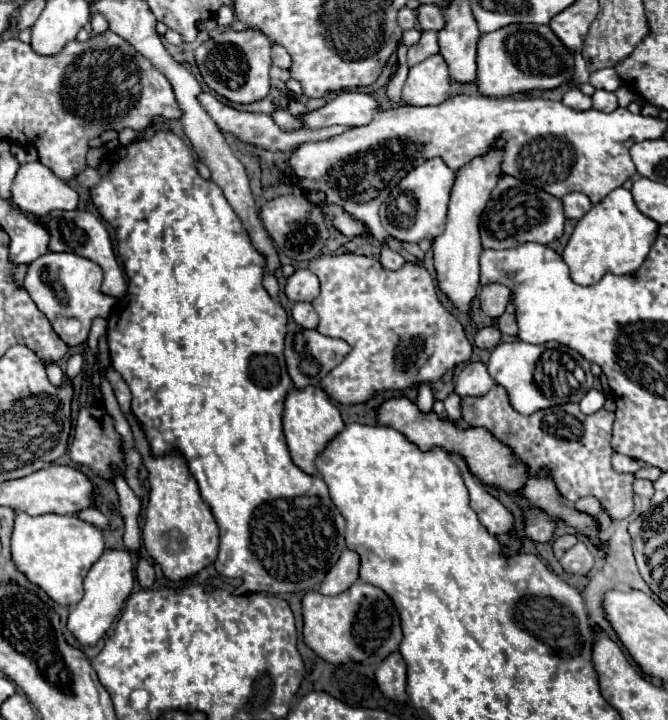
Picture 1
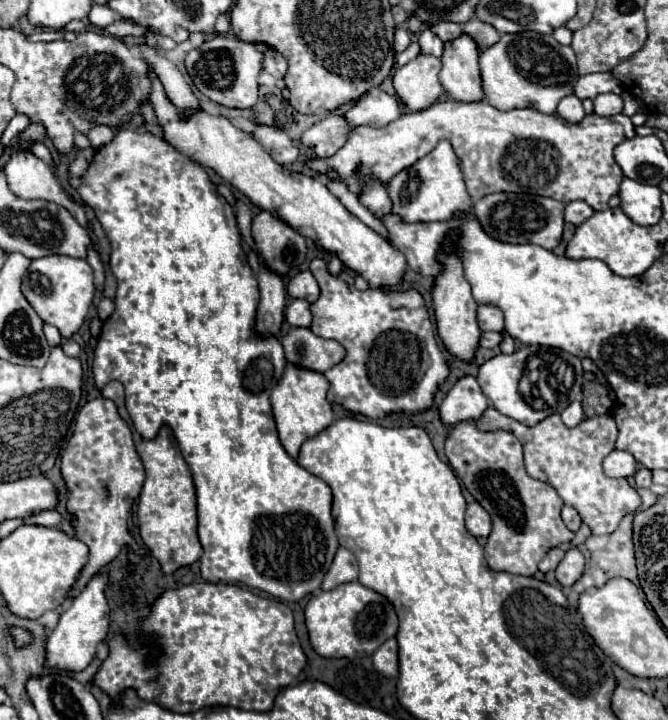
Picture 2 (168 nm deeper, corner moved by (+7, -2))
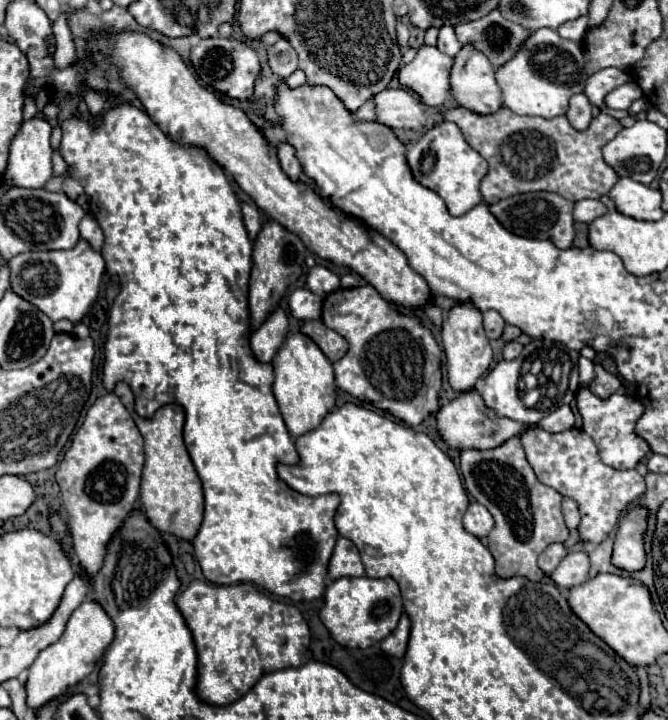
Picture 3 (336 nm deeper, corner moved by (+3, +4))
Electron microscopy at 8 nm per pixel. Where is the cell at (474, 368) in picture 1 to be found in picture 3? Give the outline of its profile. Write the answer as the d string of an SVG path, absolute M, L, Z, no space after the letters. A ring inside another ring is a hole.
M471 389L459 393L453 401L449 401L445 407L437 411L437 429L441 437L449 443L449 447L461 451L461 449L493 449L501 445L501 441L507 441L513 435L521 435L525 425L507 417L499 417L491 407L485 405L481 393L477 389Z

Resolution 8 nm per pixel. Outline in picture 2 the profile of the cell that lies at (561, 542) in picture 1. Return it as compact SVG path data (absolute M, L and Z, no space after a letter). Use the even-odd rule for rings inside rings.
M561 547L551 549L551 551L541 559L541 563L539 563L539 571L541 571L541 573L549 573L549 571L553 571L553 569L557 567L557 563L563 559L563 555L565 555L565 551L563 551Z

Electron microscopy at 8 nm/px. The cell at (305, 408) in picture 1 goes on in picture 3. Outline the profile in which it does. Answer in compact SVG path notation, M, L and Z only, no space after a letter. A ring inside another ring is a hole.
M303 333L289 335L281 351L273 359L275 381L273 395L279 403L281 415L291 437L299 437L309 429L317 429L327 413L335 409L335 377L331 361L321 353L321 349Z

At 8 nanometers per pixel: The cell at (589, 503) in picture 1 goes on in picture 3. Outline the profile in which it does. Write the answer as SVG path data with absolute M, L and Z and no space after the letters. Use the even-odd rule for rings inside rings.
M569 497L563 499L563 515L565 515L565 523L569 529L575 529L579 525L579 509L577 509L575 501Z

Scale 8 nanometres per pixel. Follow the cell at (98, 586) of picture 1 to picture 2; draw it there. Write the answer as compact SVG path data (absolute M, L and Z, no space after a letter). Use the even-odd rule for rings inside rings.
M95 575L87 587L71 601L71 607L67 607L59 619L59 625L47 635L45 643L45 667L47 669L61 669L69 673L83 671L91 659L95 657L97 645L105 641L109 631L109 605L105 599L105 587L109 579L107 575Z

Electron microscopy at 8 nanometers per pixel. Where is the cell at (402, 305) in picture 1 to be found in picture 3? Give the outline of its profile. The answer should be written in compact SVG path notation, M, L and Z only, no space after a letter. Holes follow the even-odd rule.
M363 285L353 289L337 289L329 293L323 303L321 319L329 329L341 333L349 343L349 351L345 353L345 357L333 363L335 385L341 391L357 397L359 401L371 403L373 407L385 413L391 413L407 425L419 425L429 413L439 409L437 391L441 389L441 347L437 345L433 333L415 315L385 301L375 291L375 287Z

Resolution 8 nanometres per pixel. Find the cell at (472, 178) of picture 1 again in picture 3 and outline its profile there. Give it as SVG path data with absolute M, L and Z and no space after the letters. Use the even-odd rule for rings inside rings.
M461 301L453 305L447 313L447 319L443 321L441 337L443 337L443 351L447 357L447 375L451 387L459 393L465 389L473 389L475 381L489 371L489 365L493 361L493 351L483 329L483 313L471 301Z

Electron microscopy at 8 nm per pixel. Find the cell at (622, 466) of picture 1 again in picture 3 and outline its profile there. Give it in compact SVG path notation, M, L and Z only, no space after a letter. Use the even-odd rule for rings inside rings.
M585 387L577 393L577 407L583 417L583 431L589 433L597 443L599 455L605 465L613 469L635 469L637 463L649 453L649 445L645 445L645 441L641 441L641 437L633 433L633 425L643 413L643 405L637 399L625 397L621 393L613 393L607 399L599 399Z

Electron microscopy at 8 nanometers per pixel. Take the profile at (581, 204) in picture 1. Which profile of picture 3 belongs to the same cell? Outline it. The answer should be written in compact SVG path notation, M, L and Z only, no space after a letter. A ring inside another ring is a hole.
M581 199L575 203L575 209L573 209L575 221L583 221L583 223L591 223L603 213L607 213L607 207L597 199Z

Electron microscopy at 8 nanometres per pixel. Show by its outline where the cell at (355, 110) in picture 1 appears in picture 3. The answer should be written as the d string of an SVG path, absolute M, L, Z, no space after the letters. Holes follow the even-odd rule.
M385 89L373 97L375 121L391 129L423 131L427 113L423 103L407 89Z

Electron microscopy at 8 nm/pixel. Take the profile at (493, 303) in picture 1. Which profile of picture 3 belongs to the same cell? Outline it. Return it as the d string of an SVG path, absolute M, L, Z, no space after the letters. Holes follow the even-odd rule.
M485 311L483 313L483 325L485 325L485 331L487 331L489 339L499 339L501 329L505 327L505 321L497 311Z

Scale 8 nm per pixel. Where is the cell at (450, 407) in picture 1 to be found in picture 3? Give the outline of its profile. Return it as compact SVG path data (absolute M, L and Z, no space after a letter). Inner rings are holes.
M511 437L495 449L463 449L461 475L469 495L477 503L485 505L495 519L487 547L495 557L497 575L521 575L529 581L541 581L545 573L537 565L539 553L551 543L563 543L569 537L569 529L561 513L563 495L553 487L539 483L525 459L521 439Z

